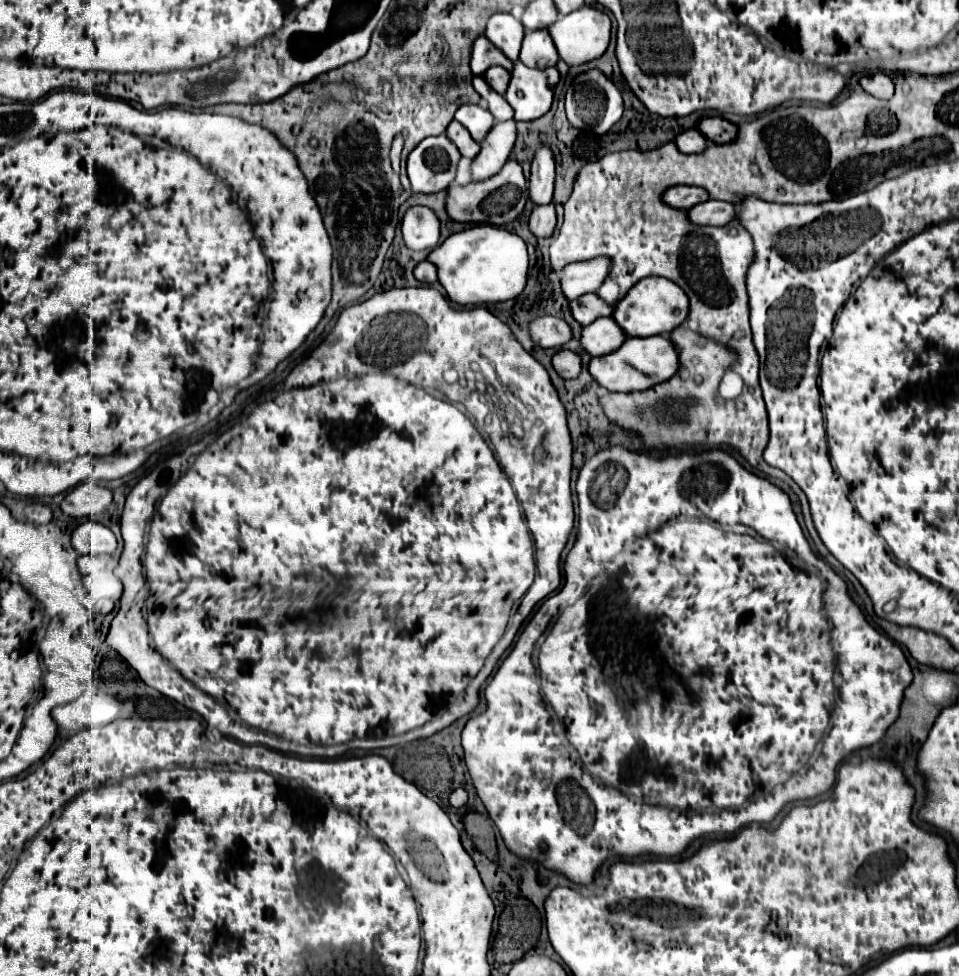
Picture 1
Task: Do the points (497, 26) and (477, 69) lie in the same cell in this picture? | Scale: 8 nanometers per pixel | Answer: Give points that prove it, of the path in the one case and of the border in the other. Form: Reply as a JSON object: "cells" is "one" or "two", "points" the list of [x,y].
{"cells":"two","points":[[484,35],[488,37],[488,39],[498,49],[500,49],[500,51],[504,53],[506,57],[508,57],[508,59],[511,59],[514,62]]}

